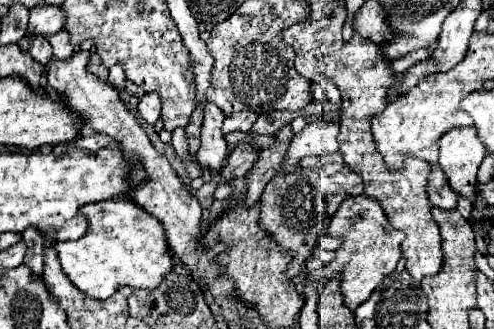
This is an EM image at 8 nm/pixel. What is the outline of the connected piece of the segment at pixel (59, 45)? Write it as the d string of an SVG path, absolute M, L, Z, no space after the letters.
M62 28L60 32L48 36L48 42L50 42L50 46L52 46L52 50L54 50L54 56L56 56L58 60L66 60L66 58L70 58L72 52L74 52L74 48L72 48L72 44L70 44L70 36L68 36L68 32L66 32L64 28Z

